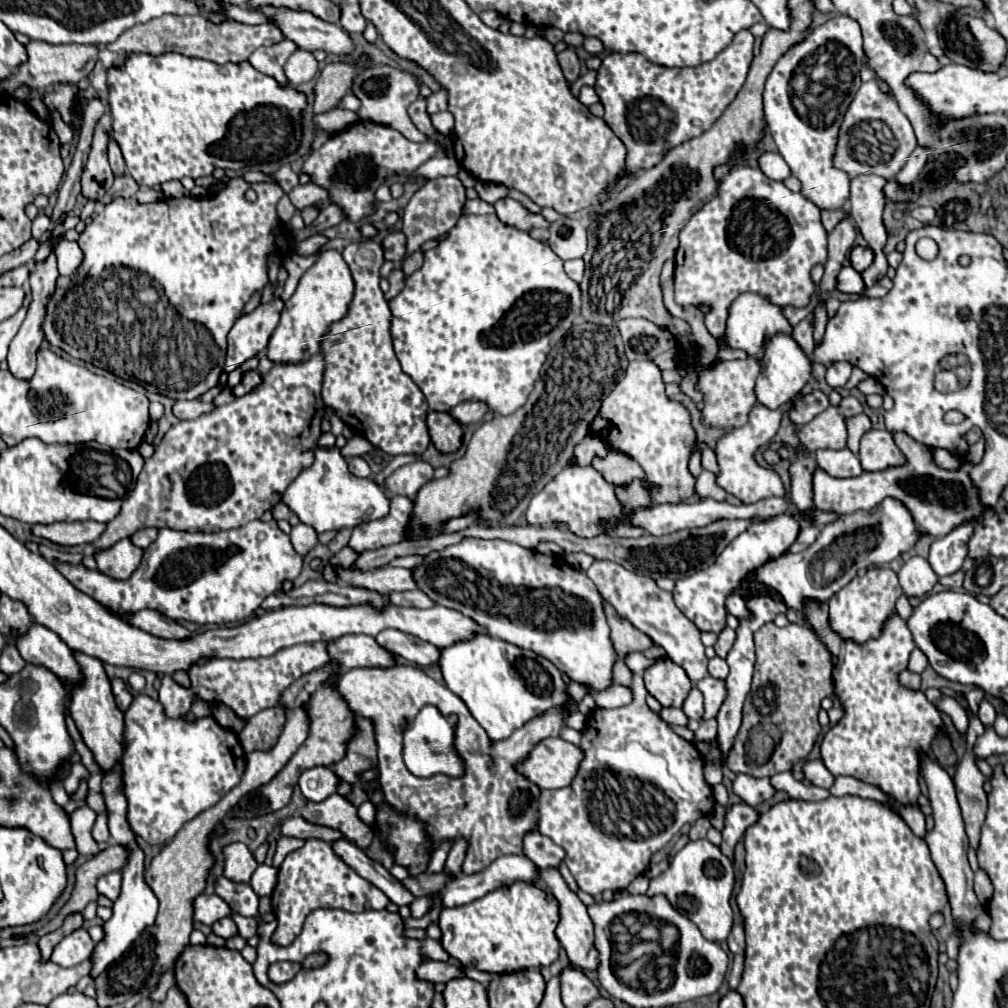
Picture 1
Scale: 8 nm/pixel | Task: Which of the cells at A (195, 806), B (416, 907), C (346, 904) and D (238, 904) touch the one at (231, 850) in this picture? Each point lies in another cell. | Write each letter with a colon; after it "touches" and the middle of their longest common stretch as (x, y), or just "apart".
A: apart
B: apart
C: apart
D: touches (235, 881)

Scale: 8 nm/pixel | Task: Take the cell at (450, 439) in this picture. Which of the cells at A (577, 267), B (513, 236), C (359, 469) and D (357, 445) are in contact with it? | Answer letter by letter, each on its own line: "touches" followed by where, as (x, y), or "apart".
A: apart
B: touches (439, 411)
C: apart
D: apart

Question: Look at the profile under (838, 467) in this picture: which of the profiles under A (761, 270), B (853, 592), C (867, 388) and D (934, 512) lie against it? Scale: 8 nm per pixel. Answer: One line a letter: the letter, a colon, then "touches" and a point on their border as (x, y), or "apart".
A: apart
B: apart
C: apart
D: touches (838, 477)

